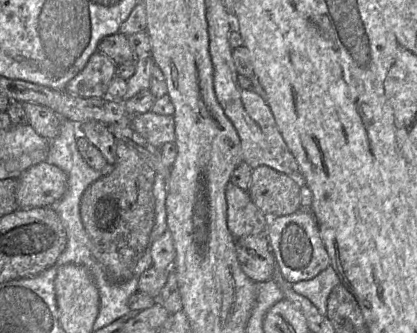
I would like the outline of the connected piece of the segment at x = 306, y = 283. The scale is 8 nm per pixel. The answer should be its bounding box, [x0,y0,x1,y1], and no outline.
[292,265,341,316]

